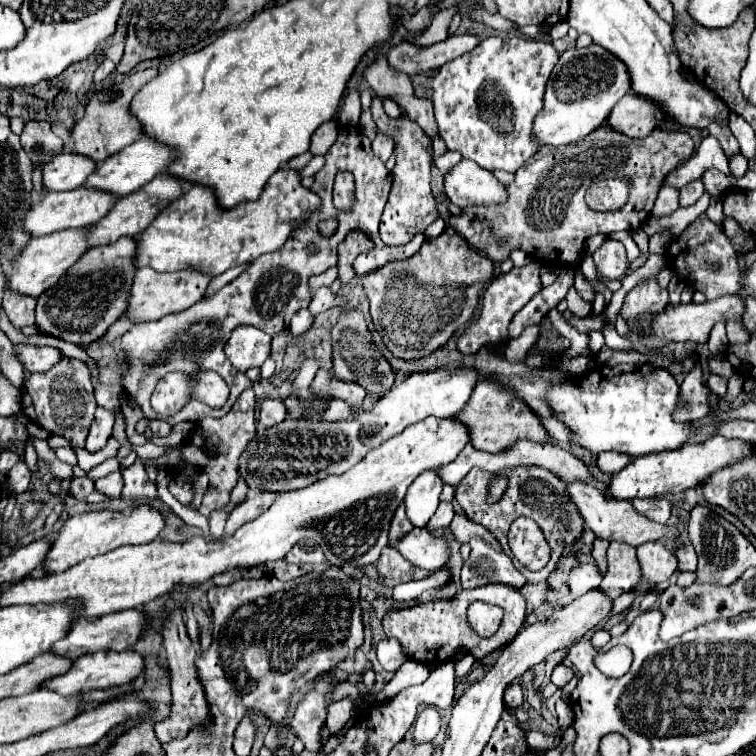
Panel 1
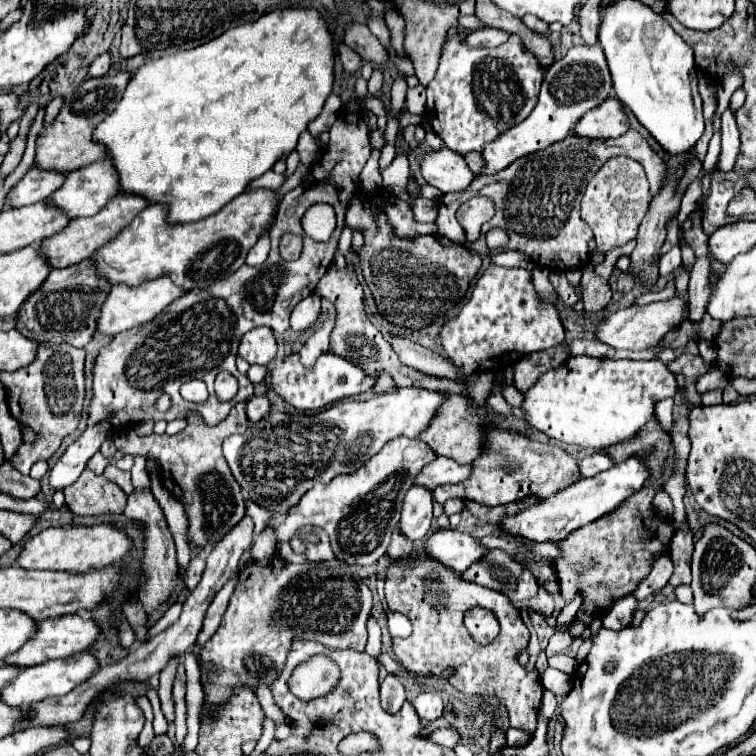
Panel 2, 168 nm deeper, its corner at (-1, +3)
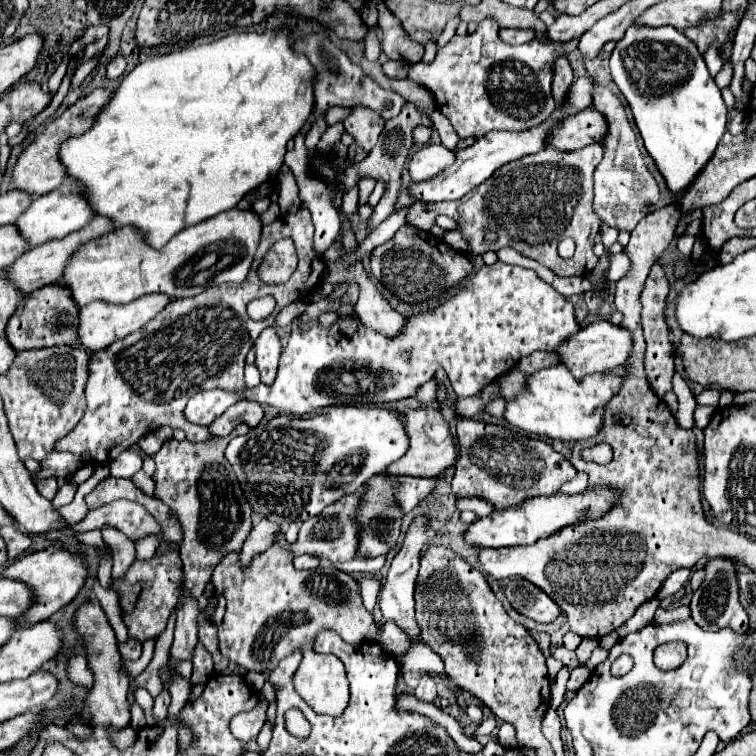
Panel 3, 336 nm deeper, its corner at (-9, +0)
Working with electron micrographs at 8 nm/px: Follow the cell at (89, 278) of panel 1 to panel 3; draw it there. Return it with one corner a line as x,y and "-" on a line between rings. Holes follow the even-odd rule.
48,284
46,288
30,292
10,318
6,338
16,350
78,344
78,306
70,302
70,292
66,292
66,288
58,288
58,284

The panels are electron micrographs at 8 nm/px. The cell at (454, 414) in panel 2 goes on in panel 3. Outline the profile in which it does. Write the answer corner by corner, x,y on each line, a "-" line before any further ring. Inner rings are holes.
420,406
416,410
408,410
404,416
406,432
410,436
408,452
386,470
390,474
404,474
404,476
438,476
446,468
458,462
458,440
454,440
448,422
444,420
442,412
432,406

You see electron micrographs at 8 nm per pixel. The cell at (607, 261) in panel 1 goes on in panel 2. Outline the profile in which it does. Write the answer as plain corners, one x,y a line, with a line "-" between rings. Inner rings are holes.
618,155
608,159
598,169
598,173
586,185
582,197
582,219
592,227
596,245
602,253
606,253
612,247
620,247
636,237
640,221
650,205
650,199
652,193
648,187
648,179
638,161
626,155

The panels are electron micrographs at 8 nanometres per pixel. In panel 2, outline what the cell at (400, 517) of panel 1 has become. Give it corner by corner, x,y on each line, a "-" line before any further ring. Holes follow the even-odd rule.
398,527
394,529
394,537
392,537
392,543
386,551
386,555
390,557
390,569
386,573
386,603
388,603
388,609
390,611
398,611
402,615
406,615
412,623
412,633
410,637
406,639
400,639
400,637
394,637
394,653
396,653
396,659
410,671
410,673
416,673
416,675
432,675
432,677
438,677
440,673
444,673
446,669
454,669
454,673
450,675
448,683
452,687
456,687
458,691
462,691
464,695
468,697
474,697
474,695
494,695
498,697
498,701
506,707
508,711
508,719
510,719
510,727
516,727
516,729
522,729
522,731
528,731
532,733
536,729
536,713
538,713
538,707
540,707
540,699
542,699
542,683
540,683
540,677
538,677
538,671
532,669
532,671
526,671
524,665
520,665
518,661
518,655
526,651
528,647
528,641
530,641
530,631
528,627
524,625
522,621
522,615
518,609
514,609
510,605
510,599
508,597
502,597
502,593
498,591
492,591
492,589
486,589
486,587
480,587
476,583
468,583
464,581
460,575
456,575
450,567
442,565
440,561
434,561
432,557
428,557
428,553
420,553
420,551
414,551
412,547
412,541
406,541
406,537
402,537
402,533
398,533
-
470,607
484,607
484,609
490,609
498,623
500,623
500,633
498,637
488,643
488,645
478,645
474,643
474,639
470,637
468,629
464,627
464,613
470,609

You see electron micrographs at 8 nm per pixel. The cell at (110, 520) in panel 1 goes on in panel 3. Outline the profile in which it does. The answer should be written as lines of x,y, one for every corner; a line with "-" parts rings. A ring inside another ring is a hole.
50,546
46,550
38,550
38,552
30,552
22,558
18,558
14,564
10,564
2,576
12,578
12,580
20,580
24,584
28,584
34,590
34,606
26,612
24,618
16,618
18,624
28,622
40,622
50,618
56,610
64,608
66,604
70,604
74,600
74,596
80,592
80,588
86,582
88,576
88,560
82,554
72,554
64,548
58,546

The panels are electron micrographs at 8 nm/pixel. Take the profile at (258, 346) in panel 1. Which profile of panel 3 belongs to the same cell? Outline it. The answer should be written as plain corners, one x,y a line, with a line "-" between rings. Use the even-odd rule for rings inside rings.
266,328
262,332
262,336
258,336
254,348
256,348
256,366
262,374
262,382
270,384
276,376
278,358
282,354
282,344
280,344
280,338
276,336
274,328

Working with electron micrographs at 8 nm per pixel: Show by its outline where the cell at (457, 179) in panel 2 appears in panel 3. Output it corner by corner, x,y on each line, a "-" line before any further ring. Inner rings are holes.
430,144
420,148
408,162
410,178
414,182
432,180
438,172
444,172
450,164
454,164
454,152
442,144

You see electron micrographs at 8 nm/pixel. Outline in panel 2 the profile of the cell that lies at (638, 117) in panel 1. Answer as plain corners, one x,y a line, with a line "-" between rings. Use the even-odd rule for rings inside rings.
608,97
602,105
590,109
582,119
576,123
570,135
588,137
588,139
608,139
620,137
628,131
628,117
620,107
616,97

